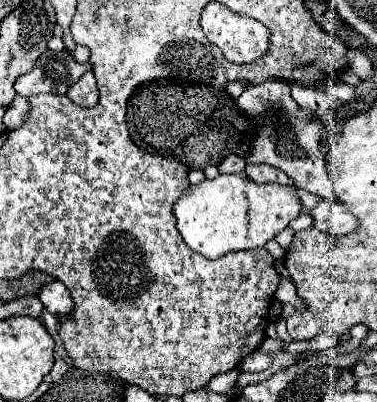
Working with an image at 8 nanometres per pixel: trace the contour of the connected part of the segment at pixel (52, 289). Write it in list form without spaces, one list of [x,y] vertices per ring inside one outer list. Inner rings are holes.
[[[59,281],[43,285],[39,299],[57,317],[71,317],[71,313],[73,313],[73,299]]]

